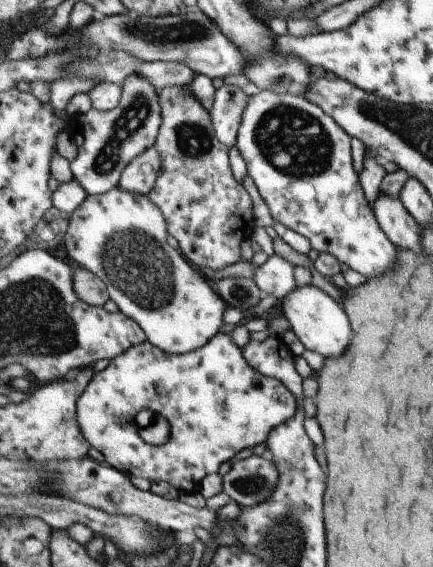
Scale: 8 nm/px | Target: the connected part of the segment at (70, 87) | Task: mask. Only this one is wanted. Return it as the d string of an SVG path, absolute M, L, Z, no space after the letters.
M62 77L51 83L50 85L50 98L51 105L57 109L57 115L68 121L67 113L69 112L67 107L69 101L73 99L74 95L81 92L90 92L96 83L93 79L85 79L85 77Z

